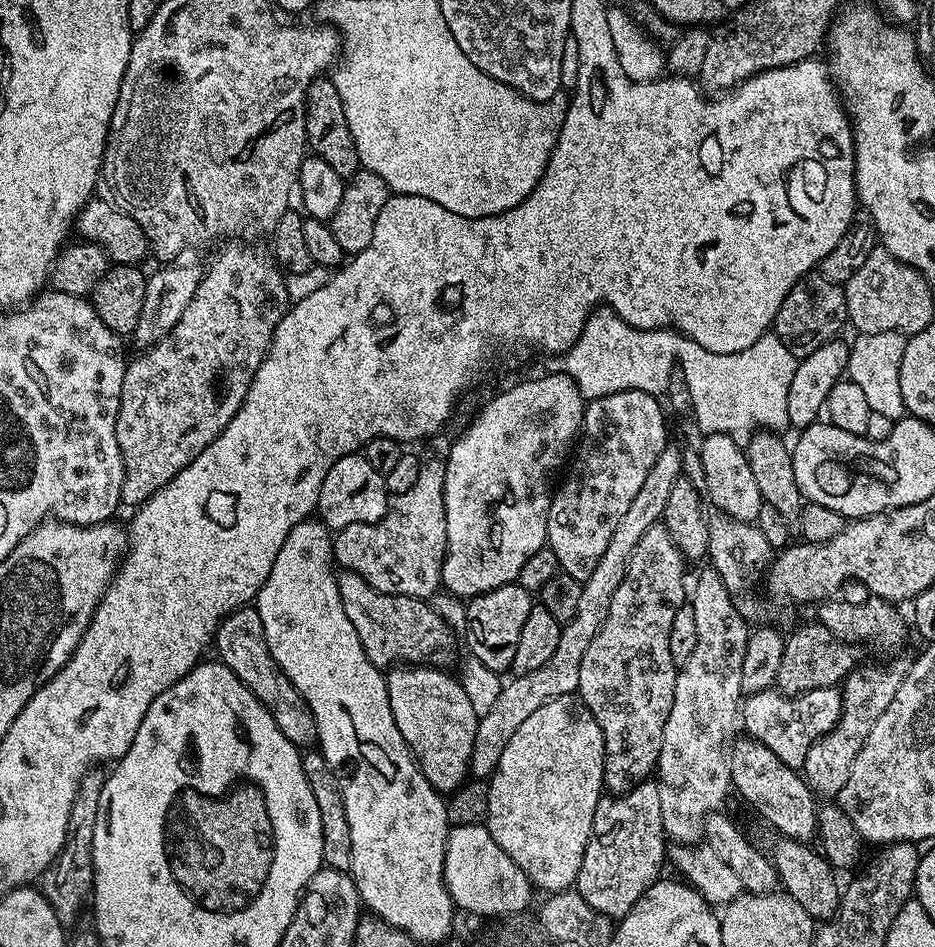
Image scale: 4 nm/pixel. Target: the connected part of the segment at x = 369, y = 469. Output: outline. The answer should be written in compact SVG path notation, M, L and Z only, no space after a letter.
M353 454L338 458L330 466L330 474L320 487L316 512L322 523L330 530L339 530L355 524L373 524L388 512L390 493L384 485L384 476L366 462L363 454Z

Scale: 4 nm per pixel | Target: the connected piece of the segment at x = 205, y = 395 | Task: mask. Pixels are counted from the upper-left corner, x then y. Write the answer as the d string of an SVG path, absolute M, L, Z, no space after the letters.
M248 244L226 245L217 254L216 261L207 265L198 290L194 290L194 298L190 298L186 310L182 310L182 318L178 318L176 325L158 343L151 345L147 350L141 351L144 353L137 360L129 359L127 361L122 378L122 398L120 399L118 422L116 423L118 446L124 463L124 481L122 482L120 499L125 505L139 506L145 504L154 493L162 490L162 486L166 486L166 482L170 482L180 470L190 462L194 462L194 458L198 458L198 454L202 454L202 450L206 450L206 446L210 446L210 442L214 442L214 438L218 438L218 434L222 434L222 430L226 430L230 418L234 418L234 414L238 414L238 410L250 390L254 374L266 358L274 330L278 326L278 322L282 322L282 318L290 307L285 273L281 271L275 259L265 249L264 252L260 248L251 248Z

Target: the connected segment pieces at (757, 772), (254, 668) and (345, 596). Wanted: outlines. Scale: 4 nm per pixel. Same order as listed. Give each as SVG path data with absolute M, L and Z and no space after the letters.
M743 738L731 745L728 753L728 769L732 779L732 788L740 791L740 796L769 824L780 831L781 837L789 840L808 842L817 835L816 809L817 797L807 780L797 769L786 766L778 754L766 750L762 742Z
M256 607L236 608L225 620L220 621L216 630L214 652L215 648L220 655L217 656L219 663L225 664L251 690L254 698L258 698L258 702L266 706L270 718L278 722L278 730L282 730L282 734L286 734L292 744L301 750L308 750L317 743L314 714L306 698L298 694L294 682L290 682L278 662L274 662L270 646L266 642L266 630L262 630L262 618Z
M344 570L337 575L338 598L342 598L342 610L346 610L346 618L358 630L358 642L362 642L362 650L366 650L366 658L375 668L391 669L393 666L431 666L441 670L447 669L452 655L456 652L456 640L448 629L448 624L431 608L427 599L418 596L395 596L374 590L358 574Z

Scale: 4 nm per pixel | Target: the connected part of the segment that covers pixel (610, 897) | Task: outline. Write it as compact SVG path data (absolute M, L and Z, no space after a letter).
M649 778L642 784L635 784L629 792L601 795L598 806L594 810L594 822L590 830L590 838L586 842L586 854L582 854L582 866L578 870L578 878L576 879L574 890L578 894L582 894L582 898L586 898L586 902L590 902L590 906L594 906L594 910L598 910L598 914L606 914L613 922L619 922L634 906L634 902L638 902L638 898L642 898L642 894L646 894L646 890L650 885L661 879L663 872L660 871L663 870L664 864L666 868L666 837L662 826L662 805L658 798L658 783L655 779Z

